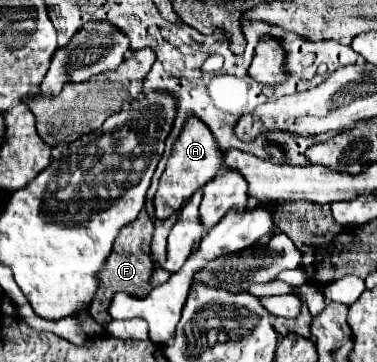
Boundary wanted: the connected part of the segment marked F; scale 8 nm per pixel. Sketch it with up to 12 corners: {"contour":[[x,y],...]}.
{"contour":[[143,210],[119,230],[97,272],[91,316],[105,326],[115,292],[151,292],[145,258],[153,220]]}

